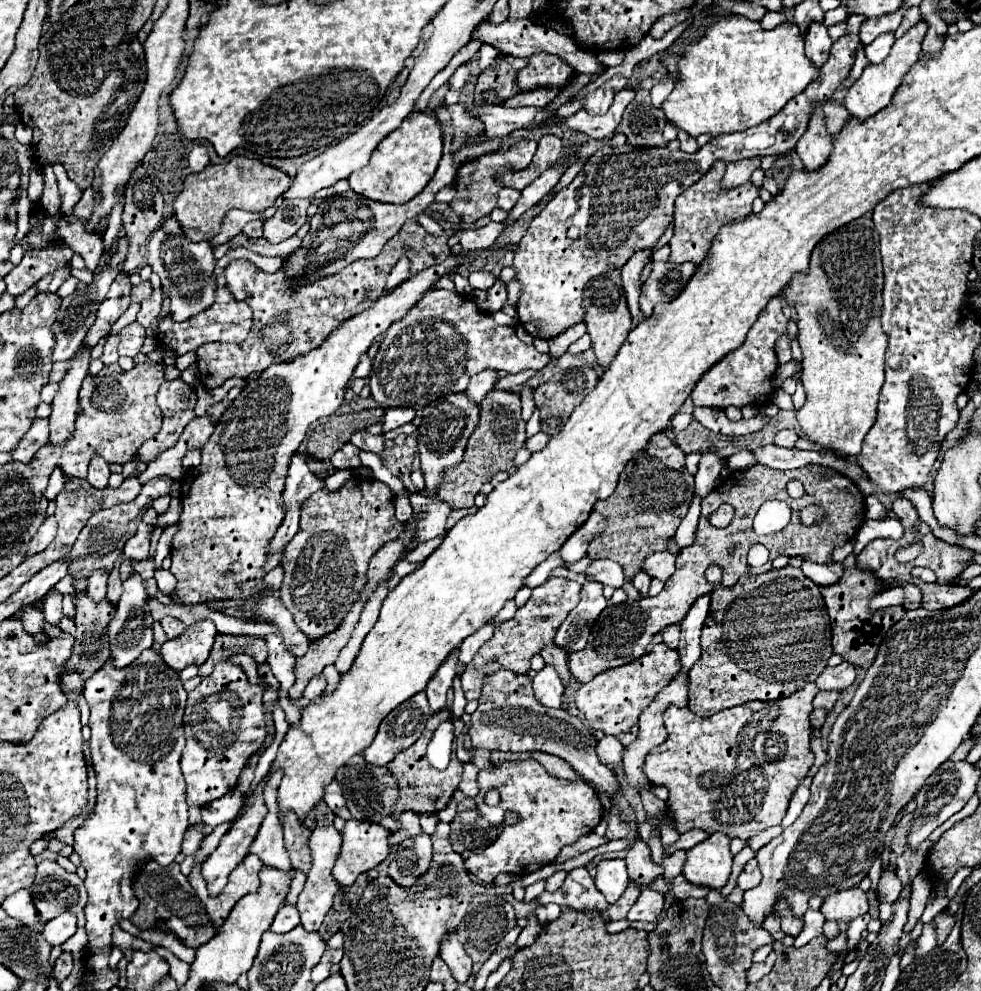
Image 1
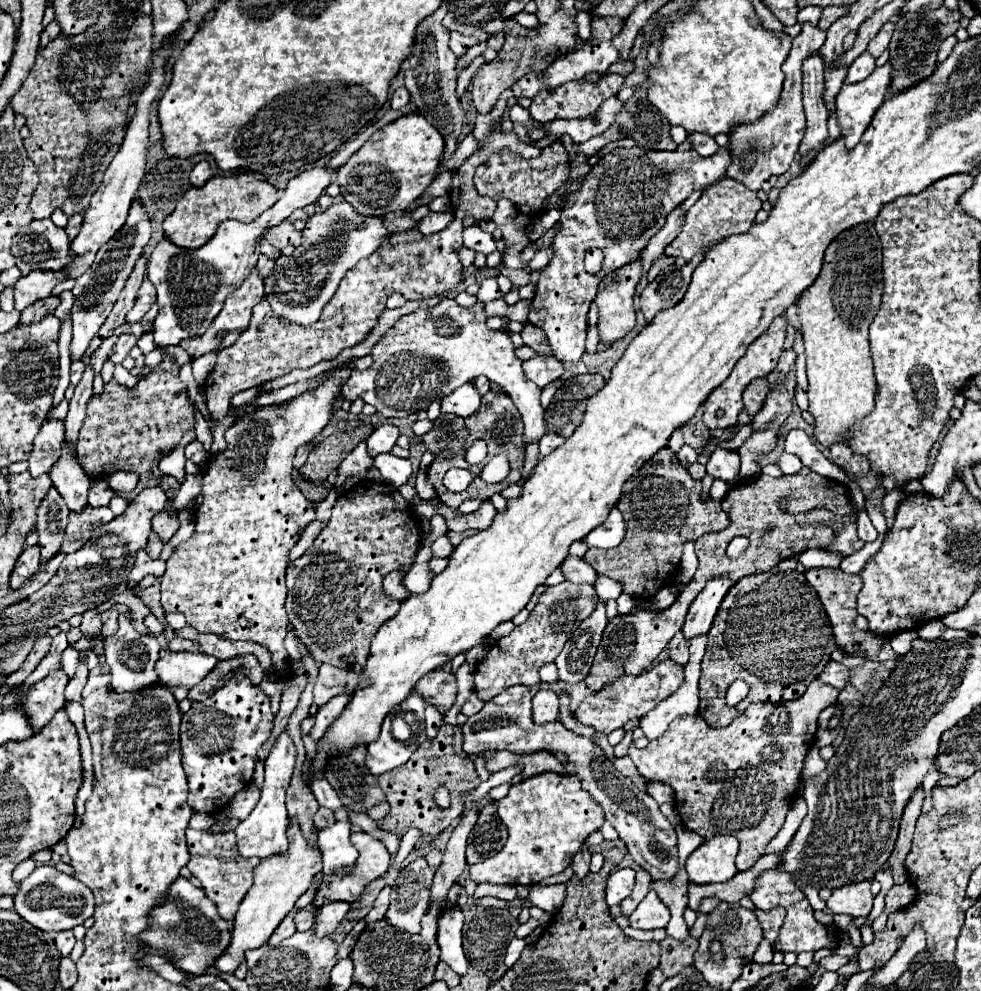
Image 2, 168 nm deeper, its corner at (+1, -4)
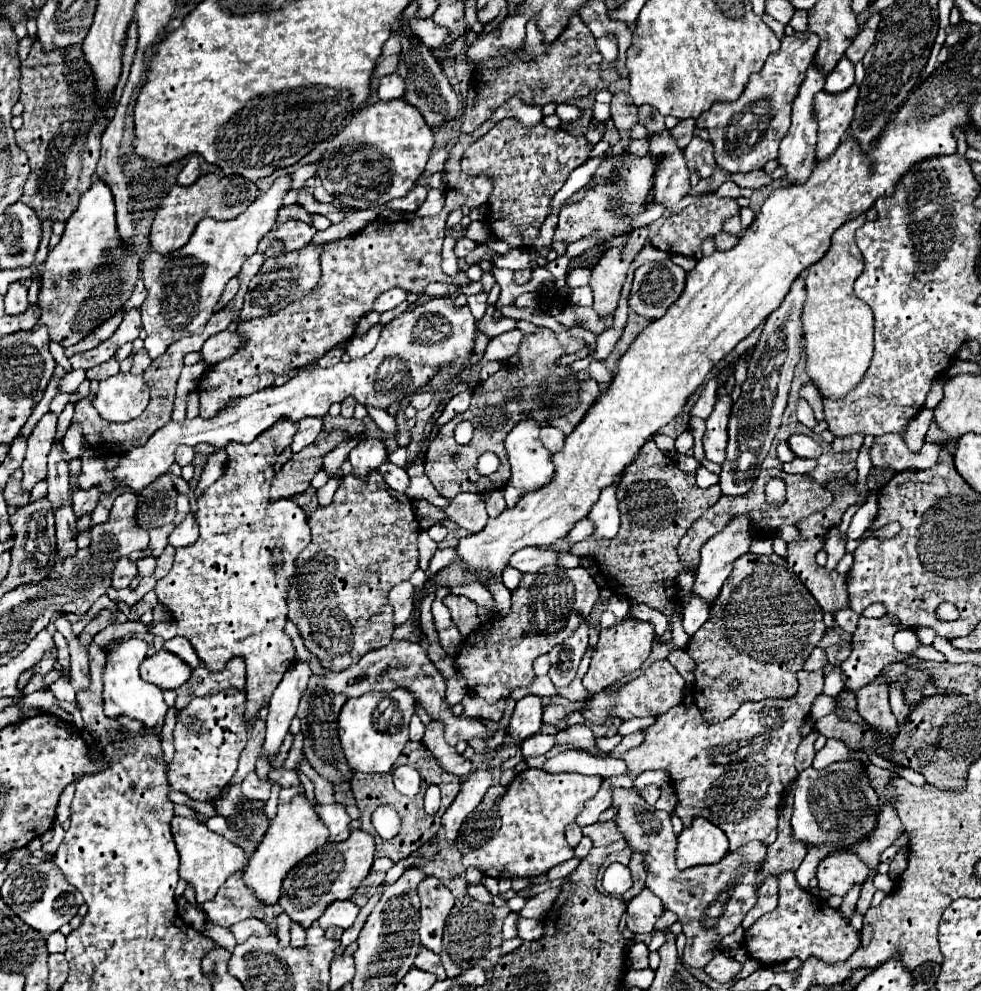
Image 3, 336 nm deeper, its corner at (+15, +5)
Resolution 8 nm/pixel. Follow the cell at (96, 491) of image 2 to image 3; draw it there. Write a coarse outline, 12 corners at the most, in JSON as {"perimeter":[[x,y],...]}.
{"perimeter":[[75,491],[75,517],[91,515],[99,503],[97,491]]}

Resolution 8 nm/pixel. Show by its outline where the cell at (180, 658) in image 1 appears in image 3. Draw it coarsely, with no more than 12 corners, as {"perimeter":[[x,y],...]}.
{"perimeter":[[161,649],[141,663],[141,677],[165,691],[181,687],[191,671]]}

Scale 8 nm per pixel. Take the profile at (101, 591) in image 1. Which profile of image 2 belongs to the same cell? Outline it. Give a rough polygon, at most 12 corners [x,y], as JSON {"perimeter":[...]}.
{"perimeter":[[97,608],[83,612],[83,636],[99,634],[103,626]]}

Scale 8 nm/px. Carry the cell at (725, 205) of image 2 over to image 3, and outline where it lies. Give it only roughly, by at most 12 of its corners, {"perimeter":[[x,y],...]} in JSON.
{"perimeter":[[709,195],[707,205],[671,213],[651,243],[701,259],[701,243],[729,251],[739,235],[723,221],[739,213],[735,199]]}

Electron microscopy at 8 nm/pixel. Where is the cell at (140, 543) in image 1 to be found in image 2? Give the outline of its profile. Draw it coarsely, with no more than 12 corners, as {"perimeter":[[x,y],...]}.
{"perimeter":[[139,550],[129,570],[129,586],[141,582],[143,576],[161,576],[165,564],[149,558]]}

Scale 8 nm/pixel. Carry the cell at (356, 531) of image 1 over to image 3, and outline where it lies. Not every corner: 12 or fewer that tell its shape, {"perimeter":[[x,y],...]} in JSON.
{"perimeter":[[375,471],[309,519],[289,619],[331,671],[393,635],[419,569],[411,499]]}

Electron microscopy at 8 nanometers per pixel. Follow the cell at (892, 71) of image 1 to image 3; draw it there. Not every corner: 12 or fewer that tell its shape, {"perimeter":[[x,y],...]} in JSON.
{"perimeter":[[859,89],[819,91],[817,161],[835,153],[847,135]]}

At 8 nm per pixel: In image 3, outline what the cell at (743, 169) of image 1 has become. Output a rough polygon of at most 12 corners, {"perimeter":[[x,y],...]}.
{"perimeter":[[793,33],[697,119],[729,173],[777,159],[819,39]]}

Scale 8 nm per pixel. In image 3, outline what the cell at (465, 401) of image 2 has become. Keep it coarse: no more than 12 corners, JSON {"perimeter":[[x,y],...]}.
{"perimeter":[[415,393],[411,407],[417,411],[425,409],[431,403],[433,393]]}

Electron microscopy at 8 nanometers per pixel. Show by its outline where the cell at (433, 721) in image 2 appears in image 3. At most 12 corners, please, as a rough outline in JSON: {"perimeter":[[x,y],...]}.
{"perimeter":[[413,715],[409,725],[409,739],[421,741],[425,725]]}

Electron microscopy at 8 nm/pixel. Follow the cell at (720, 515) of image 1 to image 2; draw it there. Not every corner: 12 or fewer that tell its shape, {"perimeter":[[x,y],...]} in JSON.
{"perimeter":[[661,448],[623,484],[627,534],[583,560],[649,600],[683,542],[729,526]]}

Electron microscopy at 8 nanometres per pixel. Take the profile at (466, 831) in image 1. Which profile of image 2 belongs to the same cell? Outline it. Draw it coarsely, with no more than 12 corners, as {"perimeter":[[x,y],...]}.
{"perimeter":[[495,804],[481,808],[467,840],[467,864],[495,856],[507,840]]}

